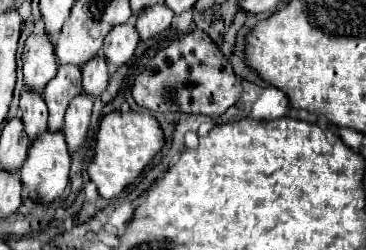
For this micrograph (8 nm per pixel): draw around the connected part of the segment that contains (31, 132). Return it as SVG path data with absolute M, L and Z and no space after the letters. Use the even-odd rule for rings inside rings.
M24 89L20 97L20 109L22 109L22 123L26 135L34 141L38 135L46 133L46 119L48 119L48 107L36 91Z

